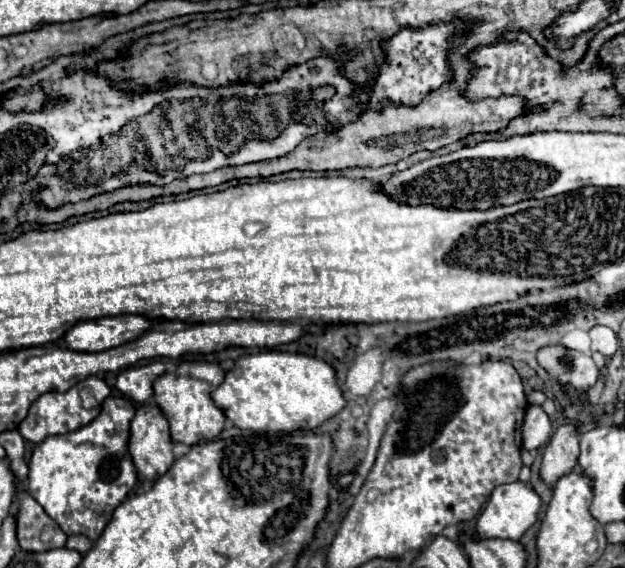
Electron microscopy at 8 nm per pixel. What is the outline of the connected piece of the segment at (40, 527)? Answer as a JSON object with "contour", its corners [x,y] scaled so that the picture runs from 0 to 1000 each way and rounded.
{"contour":[[[45,863],[29,866],[26,880],[29,880],[26,947],[35,968],[67,972],[83,965],[99,965],[106,958],[109,944],[70,901],[70,894],[45,870]]]}

